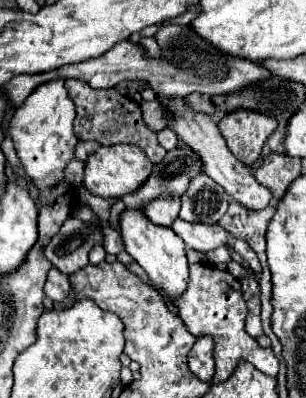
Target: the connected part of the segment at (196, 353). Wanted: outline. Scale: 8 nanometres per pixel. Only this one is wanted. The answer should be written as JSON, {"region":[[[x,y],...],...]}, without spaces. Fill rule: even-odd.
{"region":[[[198,338],[188,354],[188,366],[190,372],[200,378],[202,382],[212,382],[214,376],[214,356],[212,356],[214,344],[210,338]]]}

